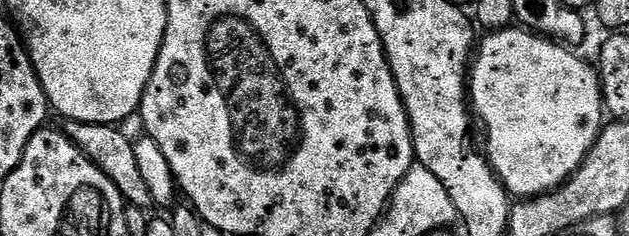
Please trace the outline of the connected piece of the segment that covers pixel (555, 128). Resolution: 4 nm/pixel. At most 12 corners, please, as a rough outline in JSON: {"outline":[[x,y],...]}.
{"outline":[[524,28],[480,39],[469,101],[517,200],[565,185],[601,79]]}

